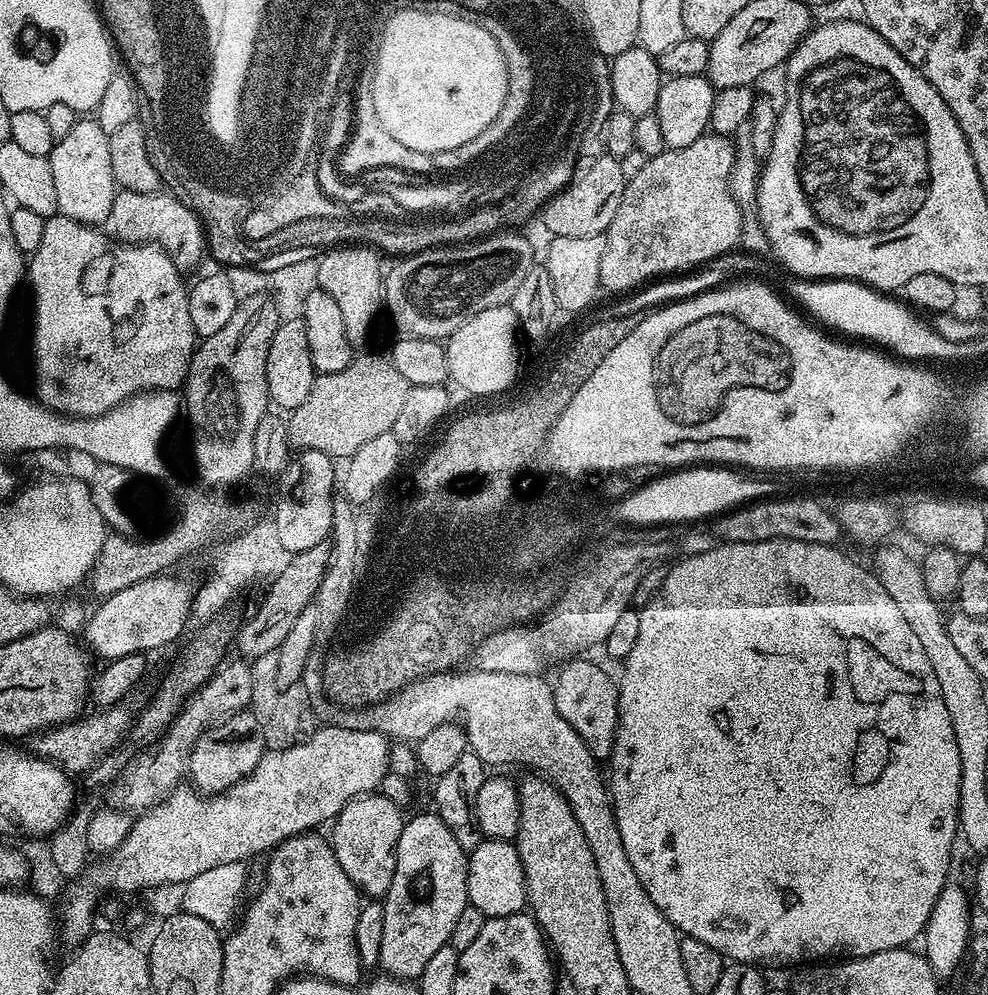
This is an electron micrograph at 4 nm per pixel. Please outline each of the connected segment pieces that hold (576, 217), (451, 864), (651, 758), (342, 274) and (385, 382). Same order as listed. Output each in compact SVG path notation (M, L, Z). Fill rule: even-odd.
M607 154L580 156L568 184L542 208L548 234L566 238L603 236L610 222L614 222L614 210L618 210L618 202L624 193L626 171L620 164L623 163L617 157Z
M435 811L420 812L417 816L409 815L404 822L404 829L398 838L396 847L396 865L390 890L382 897L384 921L382 922L382 950L379 967L387 975L401 978L419 978L426 970L426 962L435 951L449 943L454 930L454 922L462 915L468 902L468 858L466 849L450 834L450 826L442 822Z
M759 540L759 541L758 541L758 542L742 542L742 543L741 543L741 544L729 544L729 543L727 543L727 542L720 542L720 545L718 545L718 546L717 546L717 548L714 548L714 546L708 546L708 547L707 547L707 548L706 548L706 549L705 549L705 551L704 551L704 552L702 552L702 553L694 553L694 554L692 554L692 555L685 555L685 556L684 556L684 557L683 557L683 558L680 558L680 559L678 559L678 560L680 560L680 561L678 561L678 562L677 562L677 564L676 564L676 565L674 565L674 566L673 566L673 568L672 568L672 569L671 569L671 568L670 568L670 567L669 567L669 568L668 568L668 569L667 569L667 572L666 572L666 575L665 575L665 578L664 578L664 581L663 581L663 582L662 582L662 586L661 586L661 587L660 587L660 589L658 589L658 591L656 591L656 599L654 599L654 600L651 600L651 601L650 601L650 602L649 602L649 604L645 604L645 605L643 605L643 607L641 607L641 608L640 608L640 609L639 609L639 613L640 613L640 617L639 617L639 618L638 618L638 638L634 638L634 646L633 646L633 647L632 647L632 649L631 649L631 650L630 650L630 654L629 654L629 655L628 655L628 656L627 656L627 657L626 657L626 658L625 658L625 659L624 659L624 660L623 660L623 662L622 662L622 668L624 668L624 673L622 673L622 674L621 674L621 676L618 676L618 687L619 687L619 689L620 689L620 693L619 693L619 694L618 694L618 726L617 726L617 727L616 727L616 741L614 741L614 743L612 743L612 750L611 750L611 753L610 753L610 765L611 765L611 764L612 764L612 780L611 780L611 776L610 776L610 799L611 799L611 802L612 802L612 812L613 812L613 813L614 813L614 815L615 815L615 816L616 816L616 821L617 821L617 822L618 822L618 834L622 834L622 846L626 846L626 854L630 854L630 863L631 863L631 864L632 864L632 865L633 865L633 866L634 866L634 871L635 871L635 872L637 872L637 873L638 873L638 882L642 882L642 886L646 886L646 894L650 894L650 895L651 895L651 896L652 896L652 897L653 897L653 898L654 898L654 906L658 906L658 910L662 910L662 914L666 914L666 918L667 918L667 919L668 919L668 920L670 920L670 921L673 921L673 922L674 922L674 923L675 923L675 925L676 925L676 927L677 927L677 929L679 929L679 931L680 931L680 932L681 932L681 933L683 933L683 935L684 935L684 936L693 936L693 937L694 937L694 938L698 938L698 942L706 942L706 946L716 946L716 948L717 948L717 950L719 950L719 951L720 951L720 955L721 955L721 956L723 956L723 957L725 957L725 958L728 958L728 957L731 957L731 956L730 956L730 954L731 954L731 952L732 952L732 957L731 957L731 959L732 959L732 960L733 960L733 961L736 961L736 962L743 962L743 963L746 963L746 964L756 964L756 963L757 963L757 962L761 962L761 961L760 961L760 960L773 960L773 962L774 962L774 963L776 963L776 964L792 964L792 963L794 963L794 962L795 962L795 960L804 960L804 961L800 961L800 962L816 962L816 961L819 961L819 960L820 960L820 959L821 959L821 958L851 958L851 957L854 957L854 956L869 956L869 955L870 955L870 954L878 954L878 953L879 953L879 952L881 952L881 951L882 951L882 950L888 950L888 949L890 949L890 948L903 948L903 947L905 947L905 946L908 946L908 945L911 945L911 944L912 944L912 943L913 943L913 942L912 942L912 941L911 941L911 940L916 940L916 941L919 941L919 940L920 940L920 939L921 939L921 936L922 936L922 933L923 933L923 931L924 931L924 929L925 929L925 928L927 928L927 927L928 927L928 919L929 919L929 918L930 918L930 914L931 914L931 913L932 913L932 911L933 911L933 910L934 910L934 906L935 906L935 905L936 905L936 903L937 903L937 902L938 902L938 894L942 894L942 890L943 890L943 889L944 889L944 885L945 885L945 884L947 884L947 883L949 883L949 880L950 880L950 876L948 876L948 867L950 867L950 866L951 866L951 864L952 864L952 843L954 843L954 842L955 842L955 840L958 840L958 825L959 825L959 822L960 822L960 779L961 779L961 778L962 778L962 766L961 766L961 765L960 765L960 755L959 755L959 754L958 754L958 742L957 742L957 741L956 741L956 735L955 735L955 734L954 734L954 722L952 722L952 721L951 721L951 720L950 720L950 710L946 710L946 702L945 702L945 701L944 701L944 699L943 699L943 698L942 698L942 690L941 690L941 689L940 689L940 687L939 687L939 686L938 686L938 678L937 678L937 677L936 677L936 675L935 675L935 674L934 674L934 666L930 666L930 658L926 658L926 650L922 650L922 642L918 642L918 634L914 634L914 630L910 630L910 626L909 626L909 624L907 624L907 622L906 622L906 617L904 617L904 616L903 616L903 614L902 614L902 610L898 610L898 602L894 602L894 598L890 598L890 594L886 594L886 590L885 590L885 589L884 589L884 587L883 587L883 586L882 586L882 582L881 582L881 581L880 581L880 580L879 580L879 578L877 578L877 577L876 577L876 575L874 575L874 574L873 574L873 573L872 573L872 572L871 572L871 571L869 571L869 569L868 569L868 572L867 572L867 570L866 570L866 569L864 569L864 568L863 568L863 566L862 566L862 565L860 565L860 564L855 564L855 562L854 562L854 561L852 561L852 560L851 560L851 558L850 558L850 557L848 557L848 556L847 556L847 554L846 554L846 553L844 553L844 552L839 552L839 550L838 550L838 549L839 549L839 547L836 547L836 546L833 546L833 545L831 545L831 544L815 544L815 543L814 543L814 542L802 542L802 541L801 541L801 540Z
M336 246L323 253L316 260L315 287L330 294L342 310L342 322L346 322L346 332L353 342L360 342L368 336L376 311L381 311L384 285L382 268L377 249L367 246ZM325 255L325 256L324 256ZM377 256L377 257L376 257Z
M353 355L350 366L338 374L317 375L310 394L302 406L291 409L292 436L301 449L312 444L332 444L326 455L348 452L353 456L370 438L392 431L394 421L406 403L410 385L398 370L394 370L391 359L384 356Z

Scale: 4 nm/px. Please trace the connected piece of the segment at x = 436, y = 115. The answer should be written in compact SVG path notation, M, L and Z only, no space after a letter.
M413 6L401 7L394 11L395 19L388 25L388 33L384 38L383 47L380 49L380 72L376 72L376 108L380 108L380 120L388 124L388 132L394 138L394 142L401 148L414 150L415 152L427 152L429 154L438 150L454 150L454 146L462 146L462 142L470 142L470 138L476 138L486 130L486 126L495 124L498 115L496 109L503 100L505 80L504 64L501 63L500 52L497 52L496 44L484 34L484 29L477 21L463 20L460 17L452 17L450 14L426 13Z

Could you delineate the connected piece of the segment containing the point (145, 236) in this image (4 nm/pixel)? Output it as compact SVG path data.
M134 190L117 191L110 206L107 223L112 224L111 231L124 242L154 242L171 256L177 268L187 270L196 264L196 256L204 252L205 229L200 226L196 213L189 210L176 196L167 191L142 194Z

